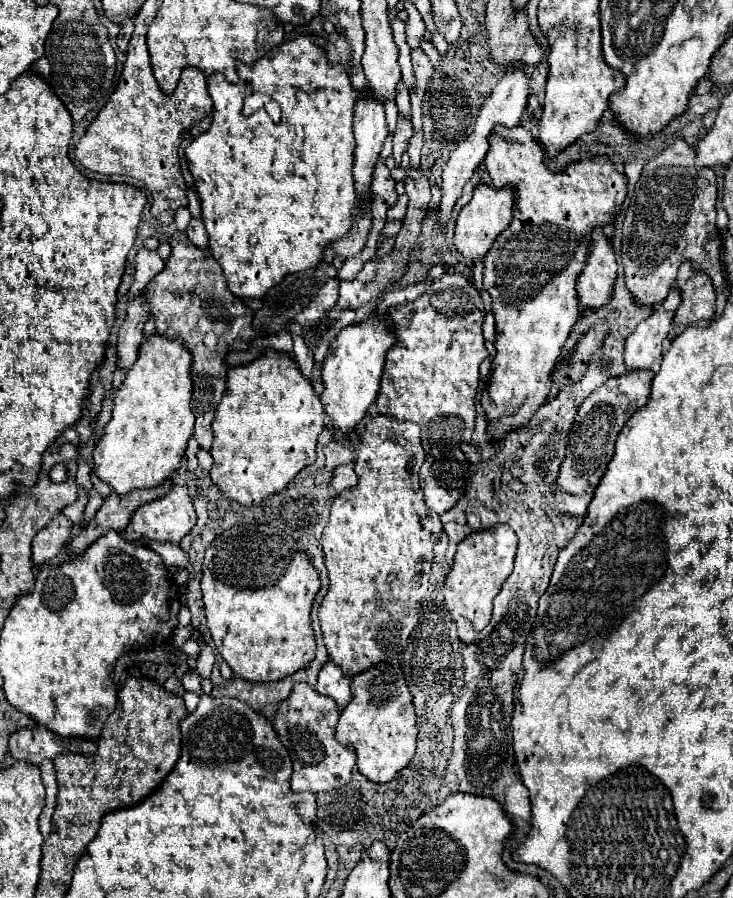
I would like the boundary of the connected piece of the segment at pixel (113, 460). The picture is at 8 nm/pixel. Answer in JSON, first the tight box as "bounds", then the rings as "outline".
{"bounds":[93,334,195,496],"outline":[[[159,334],[143,340],[139,358],[127,372],[125,382],[121,384],[117,392],[113,418],[105,426],[105,434],[101,436],[93,452],[95,474],[105,484],[109,484],[117,496],[125,496],[127,492],[135,488],[155,488],[175,478],[181,458],[185,454],[185,448],[187,448],[187,440],[193,434],[193,420],[195,420],[191,412],[193,382],[191,382],[189,368],[191,368],[191,354],[187,352],[187,348],[183,348],[181,342],[167,340]]]}

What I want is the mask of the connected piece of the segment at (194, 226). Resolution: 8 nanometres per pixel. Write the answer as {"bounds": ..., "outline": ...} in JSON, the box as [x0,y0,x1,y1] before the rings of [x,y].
{"bounds":[187,218,207,250],"outline":[[[191,218],[189,226],[187,226],[187,238],[201,250],[207,250],[207,232],[203,228],[203,222],[199,218]]]}

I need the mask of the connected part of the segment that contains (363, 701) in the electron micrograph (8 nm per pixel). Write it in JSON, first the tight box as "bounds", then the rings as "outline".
{"bounds":[335,664,417,784],"outline":[[[381,664],[363,674],[357,674],[351,680],[351,692],[353,700],[339,716],[335,738],[345,746],[351,744],[355,748],[357,768],[367,780],[385,784],[399,770],[403,770],[415,754],[417,726],[411,702],[413,696],[407,690],[403,672],[389,664]]]}

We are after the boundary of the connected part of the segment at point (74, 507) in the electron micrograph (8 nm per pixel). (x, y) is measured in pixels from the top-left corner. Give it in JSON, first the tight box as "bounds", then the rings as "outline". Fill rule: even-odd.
{"bounds":[61,490,87,524],"outline":[[[79,490],[77,502],[71,504],[71,506],[67,506],[65,510],[61,510],[61,514],[63,514],[65,518],[69,518],[71,524],[79,524],[79,522],[83,520],[83,510],[85,510],[85,506],[87,506],[87,496],[85,496],[83,490]]]}

